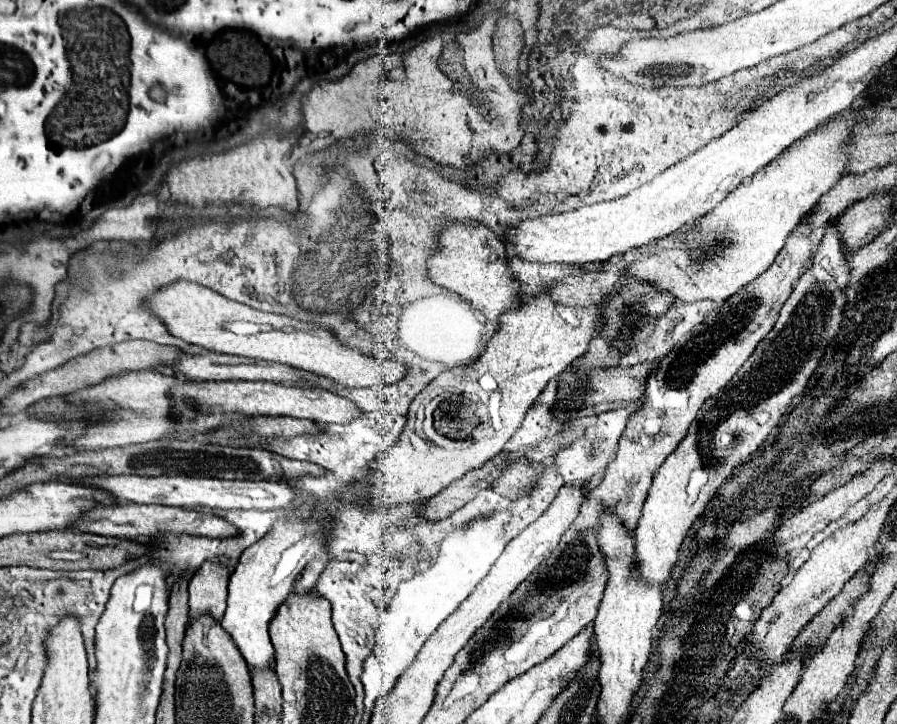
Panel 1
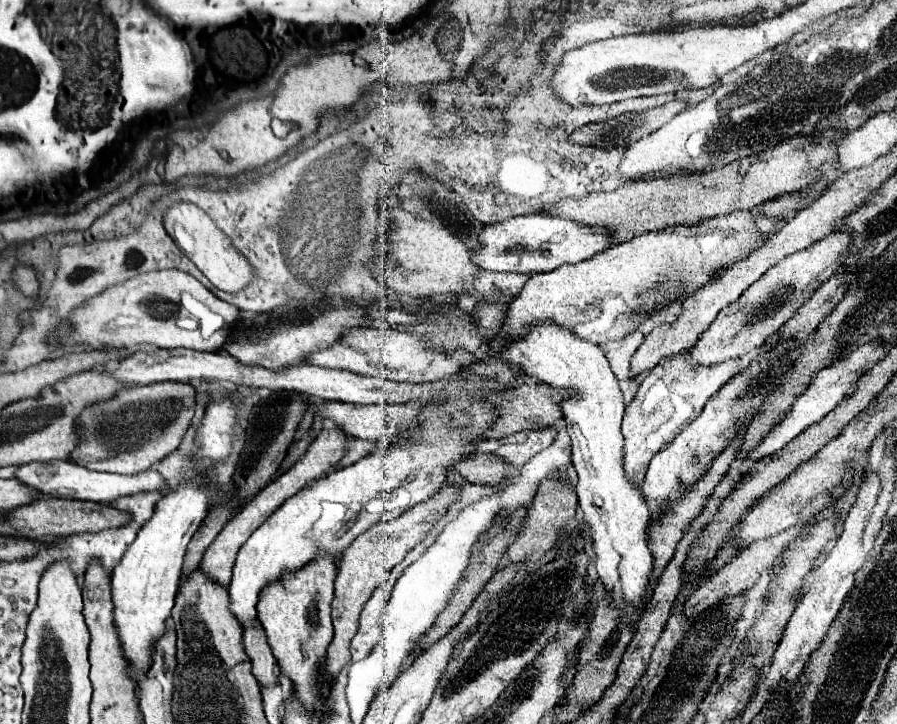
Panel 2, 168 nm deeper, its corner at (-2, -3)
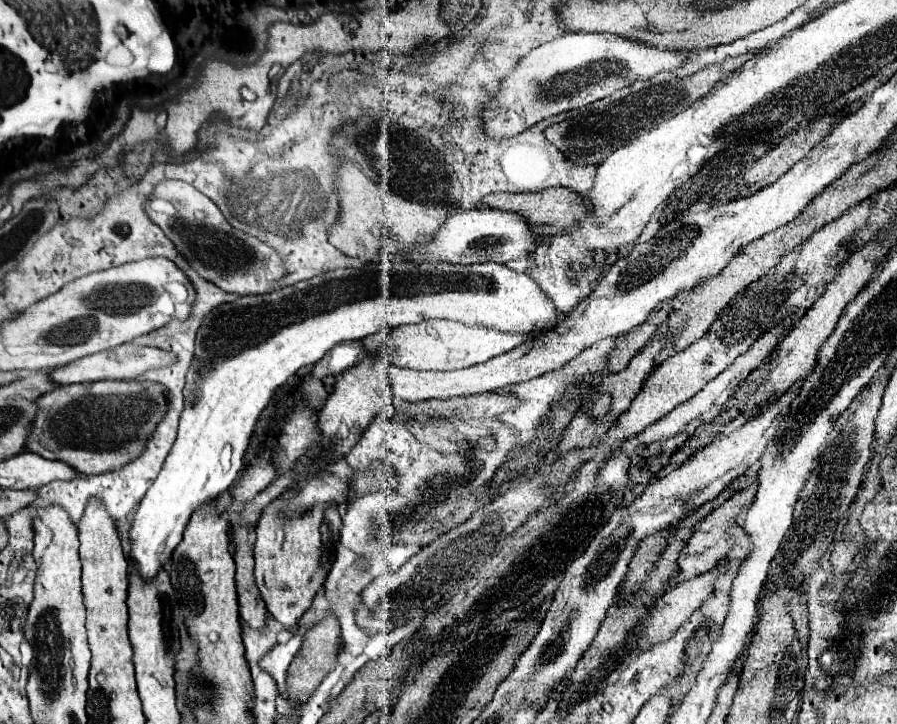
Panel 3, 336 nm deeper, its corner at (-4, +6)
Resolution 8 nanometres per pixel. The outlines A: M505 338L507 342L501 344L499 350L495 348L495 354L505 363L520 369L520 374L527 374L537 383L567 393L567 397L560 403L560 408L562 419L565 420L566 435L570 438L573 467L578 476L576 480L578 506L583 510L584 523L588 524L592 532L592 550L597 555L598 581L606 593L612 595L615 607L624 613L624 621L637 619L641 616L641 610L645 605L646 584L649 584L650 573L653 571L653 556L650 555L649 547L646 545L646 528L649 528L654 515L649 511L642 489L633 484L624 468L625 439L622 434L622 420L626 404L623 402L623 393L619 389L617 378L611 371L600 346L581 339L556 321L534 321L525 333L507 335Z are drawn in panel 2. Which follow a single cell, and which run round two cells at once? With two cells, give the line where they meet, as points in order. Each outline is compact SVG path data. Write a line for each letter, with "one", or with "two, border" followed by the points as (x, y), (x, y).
A: one

